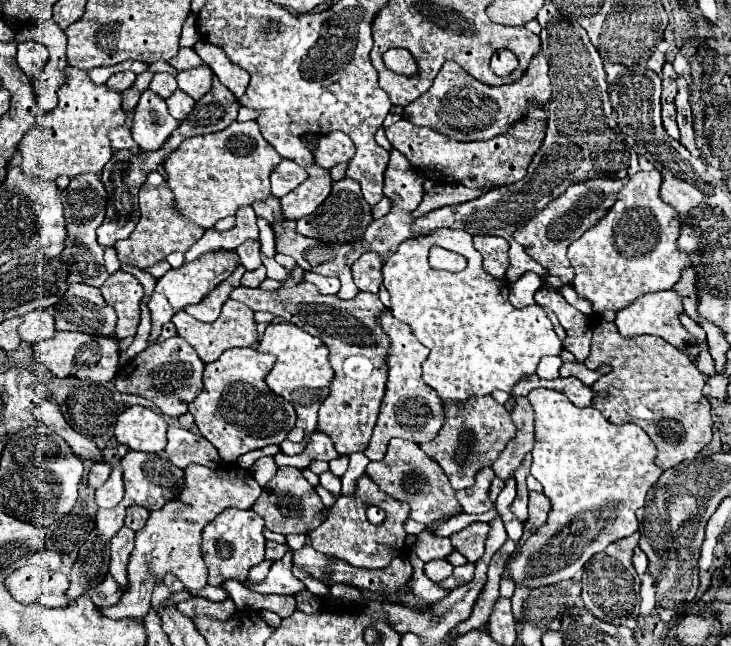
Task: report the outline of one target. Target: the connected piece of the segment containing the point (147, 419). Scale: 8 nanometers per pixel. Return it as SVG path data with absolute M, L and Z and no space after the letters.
M131 406L119 414L115 424L115 438L141 452L161 452L167 446L167 422L151 408Z

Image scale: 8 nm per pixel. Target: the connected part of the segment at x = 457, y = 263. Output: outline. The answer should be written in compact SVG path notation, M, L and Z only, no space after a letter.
M437 246L432 248L432 259L429 259L429 263L434 269L450 272L460 272L467 266L467 260L463 256L441 247L439 250Z

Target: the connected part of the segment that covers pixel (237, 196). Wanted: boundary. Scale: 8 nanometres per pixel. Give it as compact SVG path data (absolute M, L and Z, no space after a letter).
M233 122L221 132L187 138L167 156L163 168L175 194L175 210L181 218L209 230L217 220L235 216L239 208L265 200L271 194L269 174L279 162L281 156L261 136L257 122Z

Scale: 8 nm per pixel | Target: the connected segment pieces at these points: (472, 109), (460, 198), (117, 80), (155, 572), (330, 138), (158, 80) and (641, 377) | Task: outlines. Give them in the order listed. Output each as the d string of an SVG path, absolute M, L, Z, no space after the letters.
M539 54L533 58L529 70L523 74L519 82L495 88L481 84L473 76L465 74L465 70L455 62L445 62L433 86L419 100L413 100L409 106L405 106L401 116L413 122L415 126L437 126L441 134L451 136L459 142L489 140L497 134L507 132L507 128L525 114L525 106L529 98L541 104L547 102L547 98L551 96L547 68L549 68L547 60Z
M437 184L433 190L425 192L421 204L411 212L413 218L421 218L425 214L429 214L431 210L437 210L437 208L443 208L443 206L451 206L451 204L461 204L461 202L467 202L467 200L473 200L481 194L483 190L477 190L477 188L467 188L467 186L461 186L461 184L455 184L455 186L449 186L449 184Z
M119 72L119 74L113 74L105 84L109 84L113 90L117 92L123 92L127 90L131 84L135 82L135 74L133 72Z
M237 462L221 464L217 470L193 464L185 470L185 482L177 498L165 502L161 510L149 512L149 518L141 530L135 532L135 548L129 558L127 572L131 574L129 590L123 594L117 582L107 574L105 580L93 590L91 600L107 618L143 618L151 604L151 594L157 582L163 582L167 574L175 574L187 590L199 590L207 584L207 566L201 558L201 530L225 508L245 508L249 510L253 502L261 496L261 486L251 476L249 470L241 468Z
M329 132L319 140L319 148L317 142L305 142L305 146L313 152L313 158L317 162L317 166L321 168L333 168L341 162L349 162L355 154L355 146L351 142L351 138L343 132Z
M155 74L149 88L161 98L169 98L177 90L177 80L171 74Z
M599 322L593 328L593 340L591 340L591 354L585 360L585 366L591 370L597 370L599 366L611 366L613 370L609 374L603 374L593 386L593 408L597 408L609 422L623 424L633 422L641 426L649 438L657 446L657 466L661 470L667 470L683 460L693 460L709 442L711 442L711 404L703 396L705 380L699 372L699 368L689 362L685 354L681 354L675 346L669 346L667 342L661 342L661 338L623 338L613 322Z

